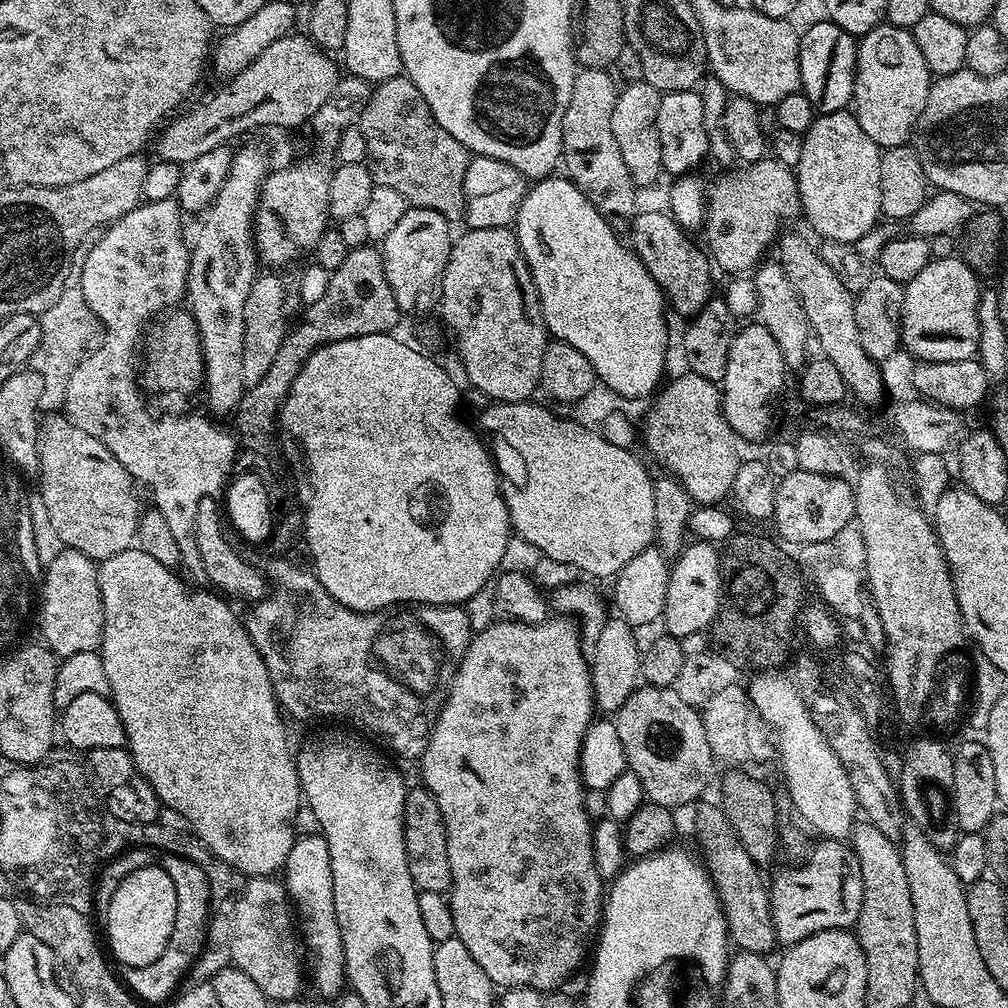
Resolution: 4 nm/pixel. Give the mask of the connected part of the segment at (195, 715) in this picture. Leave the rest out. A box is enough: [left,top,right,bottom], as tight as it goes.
[98,546,302,878]

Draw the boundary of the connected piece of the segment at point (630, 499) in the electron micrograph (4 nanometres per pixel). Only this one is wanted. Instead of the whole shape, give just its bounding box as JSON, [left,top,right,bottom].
[480,402,656,578]

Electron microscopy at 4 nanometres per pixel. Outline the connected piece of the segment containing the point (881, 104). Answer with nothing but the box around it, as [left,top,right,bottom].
[854,22,933,150]

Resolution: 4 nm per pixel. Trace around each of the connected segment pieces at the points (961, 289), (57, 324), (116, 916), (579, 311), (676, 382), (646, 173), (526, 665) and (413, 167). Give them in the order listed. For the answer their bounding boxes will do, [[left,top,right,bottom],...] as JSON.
[[900,256,981,364],[28,235,100,412],[106,862,178,968],[514,174,666,400],[642,371,742,505],[611,81,663,188],[418,614,606,992],[358,74,470,222]]

